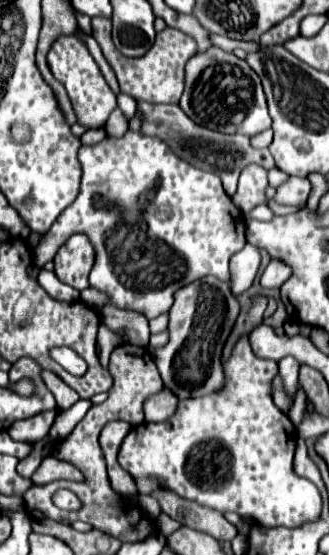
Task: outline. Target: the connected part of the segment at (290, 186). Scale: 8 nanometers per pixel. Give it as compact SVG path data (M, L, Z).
M289 178L281 186L277 186L277 194L273 200L277 204L287 204L287 206L297 206L305 204L311 192L311 184L307 178Z

